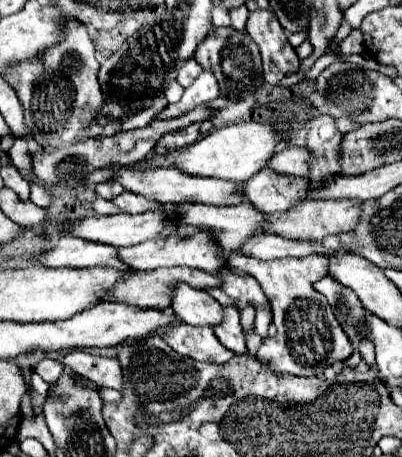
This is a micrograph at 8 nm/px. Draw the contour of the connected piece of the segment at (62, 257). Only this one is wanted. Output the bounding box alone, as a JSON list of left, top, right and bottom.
[38,234,124,270]

